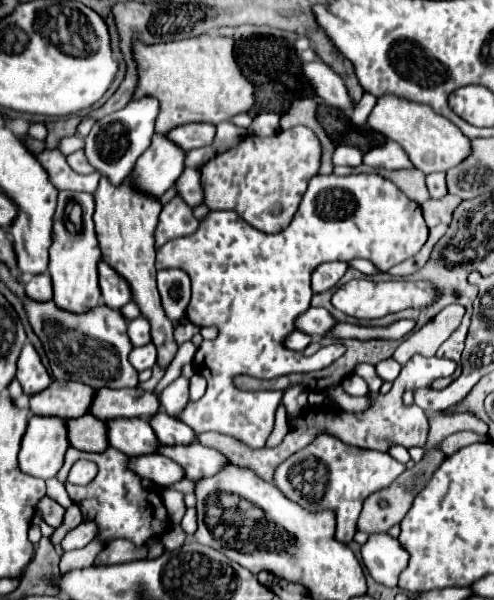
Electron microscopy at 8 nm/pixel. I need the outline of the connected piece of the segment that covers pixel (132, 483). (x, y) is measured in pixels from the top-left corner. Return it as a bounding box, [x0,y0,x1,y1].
[56,446,172,548]

